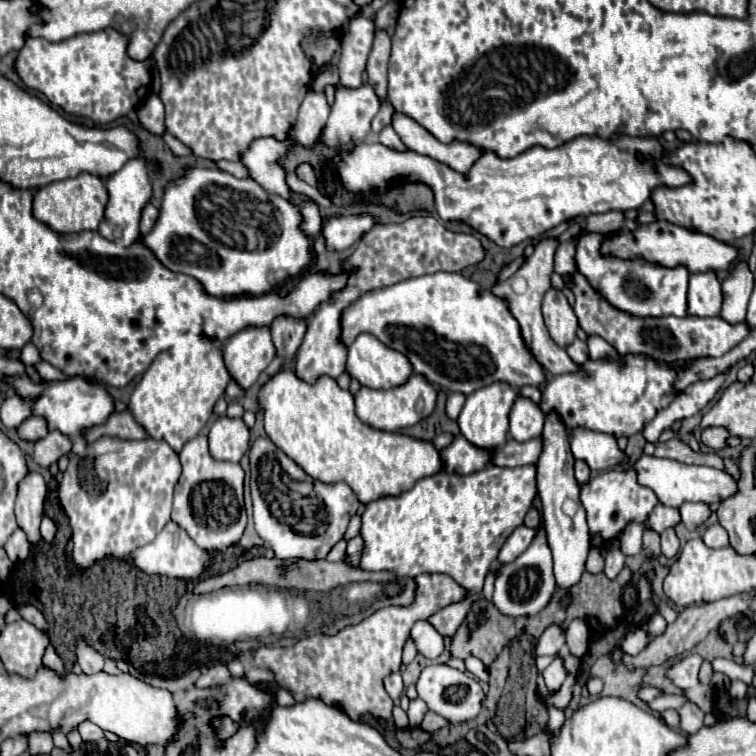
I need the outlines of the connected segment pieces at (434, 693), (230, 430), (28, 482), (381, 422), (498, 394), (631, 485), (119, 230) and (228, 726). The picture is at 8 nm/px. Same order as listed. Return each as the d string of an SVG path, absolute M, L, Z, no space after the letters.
M446 664L426 666L416 682L416 688L418 688L418 696L428 704L428 708L440 714L442 718L446 718L448 722L466 722L470 718L476 718L480 712L480 704L484 700L484 692L474 678Z
M220 416L208 434L210 454L216 460L240 462L240 458L250 448L250 430L242 418Z
M30 472L18 484L16 496L16 518L18 526L28 534L32 546L40 540L40 520L44 516L44 498L46 498L46 482L38 472Z
M412 374L402 386L388 388L388 390L372 390L362 386L354 398L356 398L356 414L362 422L378 430L398 432L402 428L410 428L418 424L420 420L428 418L434 412L438 388L432 386L422 374Z
M494 382L492 386L486 386L486 388L472 392L466 398L466 404L464 404L460 418L458 418L458 426L460 426L462 436L470 444L474 444L482 450L496 450L498 446L502 446L506 442L508 414L510 414L514 400L516 400L516 392L506 382Z
M608 470L604 474L598 474L596 478L582 486L580 500L586 508L590 532L600 534L604 542L608 542L610 538L618 538L630 520L644 522L658 502L650 488L638 484L634 470Z
M142 156L128 160L122 166L122 170L118 170L106 178L106 188L108 188L110 200L108 200L108 206L106 206L106 212L104 212L104 218L100 222L98 232L104 238L108 238L120 246L130 246L140 236L140 232L138 232L140 212L152 196L150 178L148 178L148 162Z
M220 718L220 720L214 720L214 728L218 730L218 736L224 740L224 738L228 738L228 736L234 734L236 724L230 718Z

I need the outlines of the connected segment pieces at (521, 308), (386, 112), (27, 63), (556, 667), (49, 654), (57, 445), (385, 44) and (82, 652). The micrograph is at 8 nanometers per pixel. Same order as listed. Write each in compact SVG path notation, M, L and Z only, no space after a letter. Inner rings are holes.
M550 238L550 240L544 240L544 242L538 242L536 244L536 250L534 254L520 266L520 270L510 276L508 280L504 282L498 282L492 286L492 294L502 298L512 316L518 320L520 324L520 332L522 332L522 338L524 338L524 344L526 348L532 352L532 356L536 358L536 362L552 376L558 376L558 374L564 374L564 372L574 372L578 366L566 356L564 348L556 346L554 340L550 340L550 334L546 332L546 326L544 326L544 320L542 320L542 312L540 312L540 304L542 304L542 296L546 294L546 290L550 290L550 274L554 272L554 252L558 248L558 242L556 238ZM522 282L522 288L516 288L516 284Z
M386 100L384 104L382 104L382 108L380 108L380 112L374 116L374 120L372 120L372 132L380 132L382 128L386 128L386 126L390 126L392 124L392 116L394 116L394 106Z
M114 28L76 34L62 42L26 36L14 70L28 90L42 92L52 106L62 108L66 114L88 118L96 126L106 126L136 110L152 90L154 56L134 60L128 56L128 44L130 38Z
M556 656L556 658L552 660L552 664L542 672L542 676L544 676L544 682L546 682L546 686L548 686L550 692L560 690L562 682L564 682L564 678L566 678L566 668L564 668L562 656Z
M52 642L48 644L48 648L46 648L46 652L44 652L42 664L44 664L44 668L48 668L48 670L52 670L52 672L56 672L60 678L64 678L64 676L66 676L64 662L62 662L62 658L56 654L56 650L54 650Z
M52 430L48 436L34 442L34 460L44 468L48 468L66 452L70 452L70 438L58 430Z
M378 30L374 34L374 42L372 42L372 50L368 56L368 64L366 64L366 72L368 72L368 84L374 86L374 90L378 92L378 96L382 100L386 100L386 66L388 66L388 58L390 58L390 36L386 34L386 30Z
M84 640L78 642L76 654L78 654L78 664L86 676L92 676L104 670L104 658L96 650L92 650Z

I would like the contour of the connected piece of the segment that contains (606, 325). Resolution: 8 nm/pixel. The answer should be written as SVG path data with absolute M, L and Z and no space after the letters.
M576 272L574 274L574 312L578 316L580 328L586 334L596 334L602 336L606 342L610 342L620 354L622 352L650 352L650 356L662 356L662 360L686 360L686 356L724 356L730 352L734 346L738 346L750 332L752 328L748 322L738 322L730 324L720 316L714 318L698 318L698 316L686 316L678 320L676 316L666 316L666 318L634 318L626 316L624 312L618 312L616 308L610 308L598 292L590 288L586 278Z

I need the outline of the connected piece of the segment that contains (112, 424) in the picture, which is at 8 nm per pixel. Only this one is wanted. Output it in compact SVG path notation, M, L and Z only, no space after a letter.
M126 408L124 412L112 412L104 424L92 426L82 432L86 442L98 440L100 436L122 436L126 440L146 438L146 430L134 420L132 412Z

